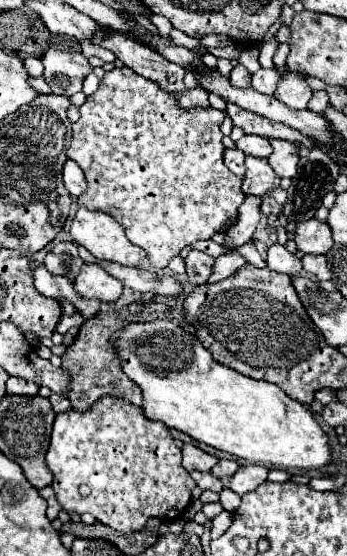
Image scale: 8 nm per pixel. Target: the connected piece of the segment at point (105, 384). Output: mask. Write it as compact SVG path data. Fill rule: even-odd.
M98 312L94 318L86 320L80 326L78 336L74 338L72 346L68 346L66 354L62 356L62 370L70 372L70 392L68 400L72 402L74 410L88 410L98 398L102 396L116 396L126 398L128 402L142 406L142 392L140 388L122 372L120 360L114 350L108 346L110 336L122 328L126 322L116 316L116 312Z

